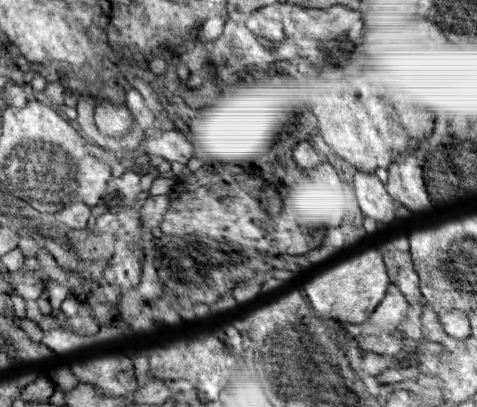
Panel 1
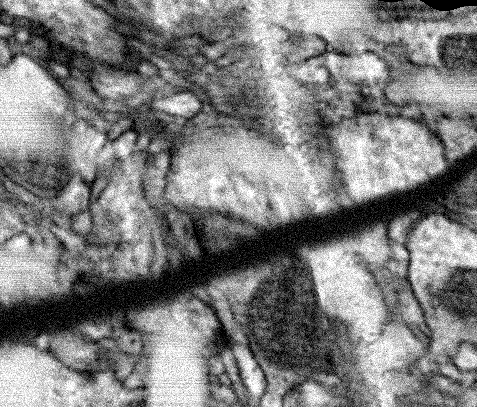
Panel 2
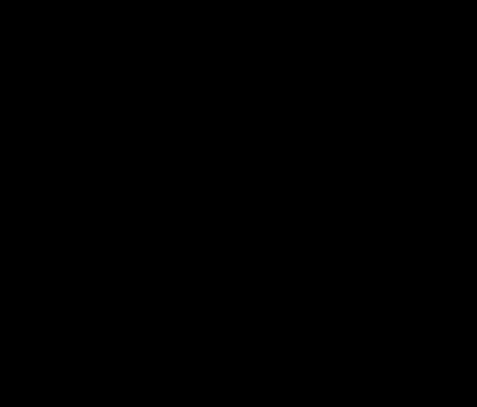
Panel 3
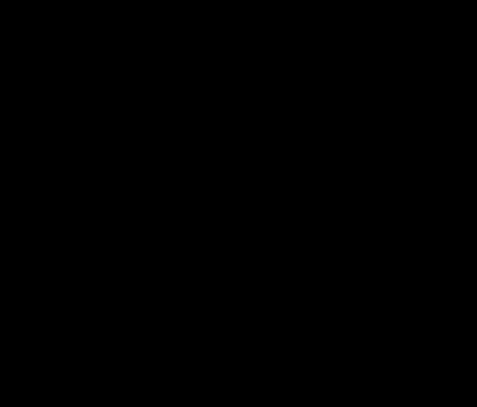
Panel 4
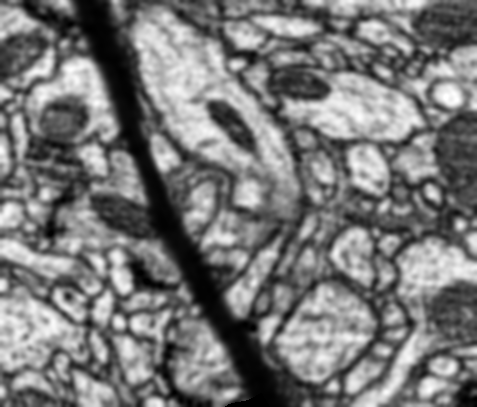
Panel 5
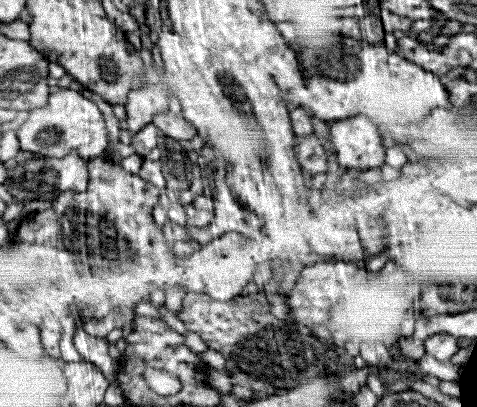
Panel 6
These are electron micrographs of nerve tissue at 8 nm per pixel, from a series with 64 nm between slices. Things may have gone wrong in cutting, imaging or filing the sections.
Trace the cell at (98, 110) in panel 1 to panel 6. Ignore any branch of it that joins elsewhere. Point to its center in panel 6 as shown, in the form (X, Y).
(142, 105)

